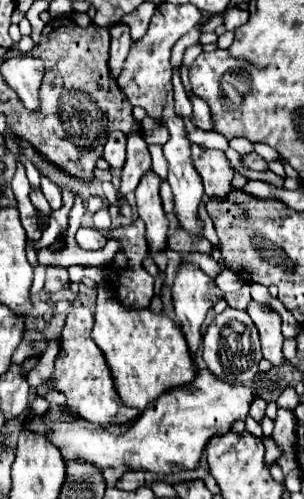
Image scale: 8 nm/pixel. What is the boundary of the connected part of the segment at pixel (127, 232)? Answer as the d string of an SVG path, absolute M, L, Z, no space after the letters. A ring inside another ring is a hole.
M138 217L138 219L134 219L132 225L128 225L128 227L118 227L118 229L114 229L114 231L108 233L108 239L114 237L114 239L120 239L120 241L122 241L120 251L126 253L128 263L130 263L132 269L140 267L142 259L148 257L148 253L150 253L150 247L148 247L148 241L146 241L144 231L146 231L146 225L144 225L144 221Z

